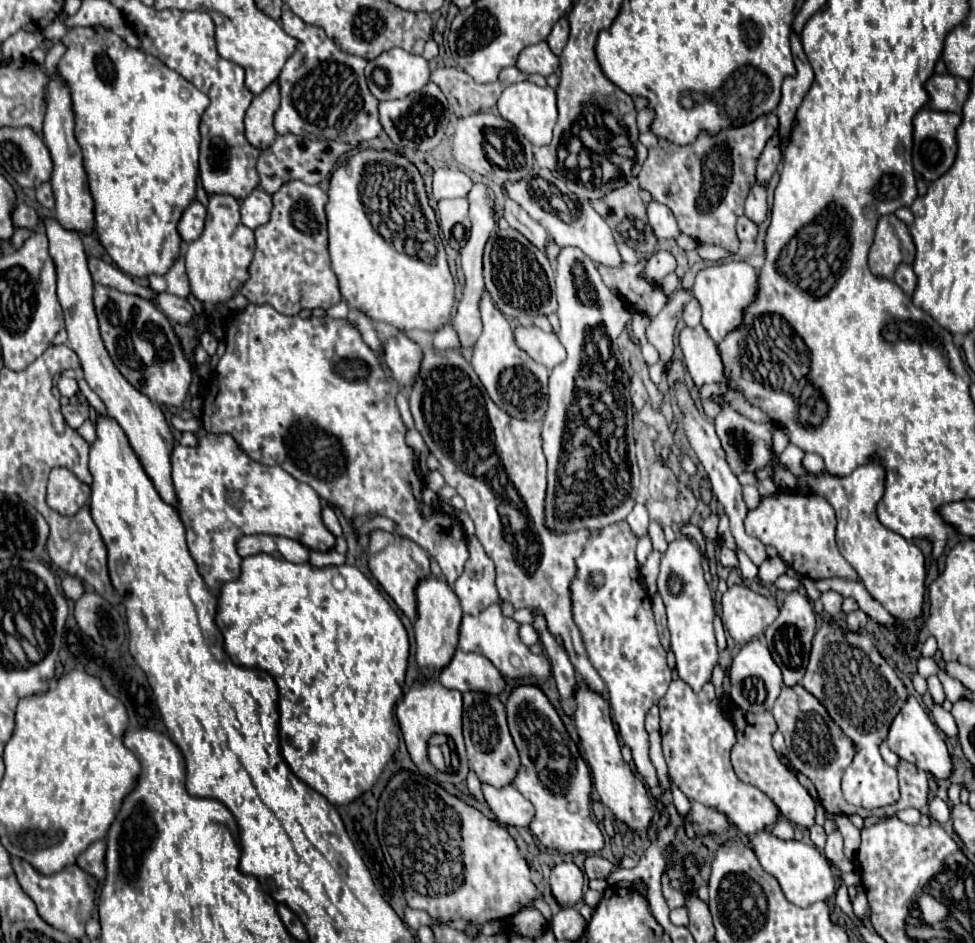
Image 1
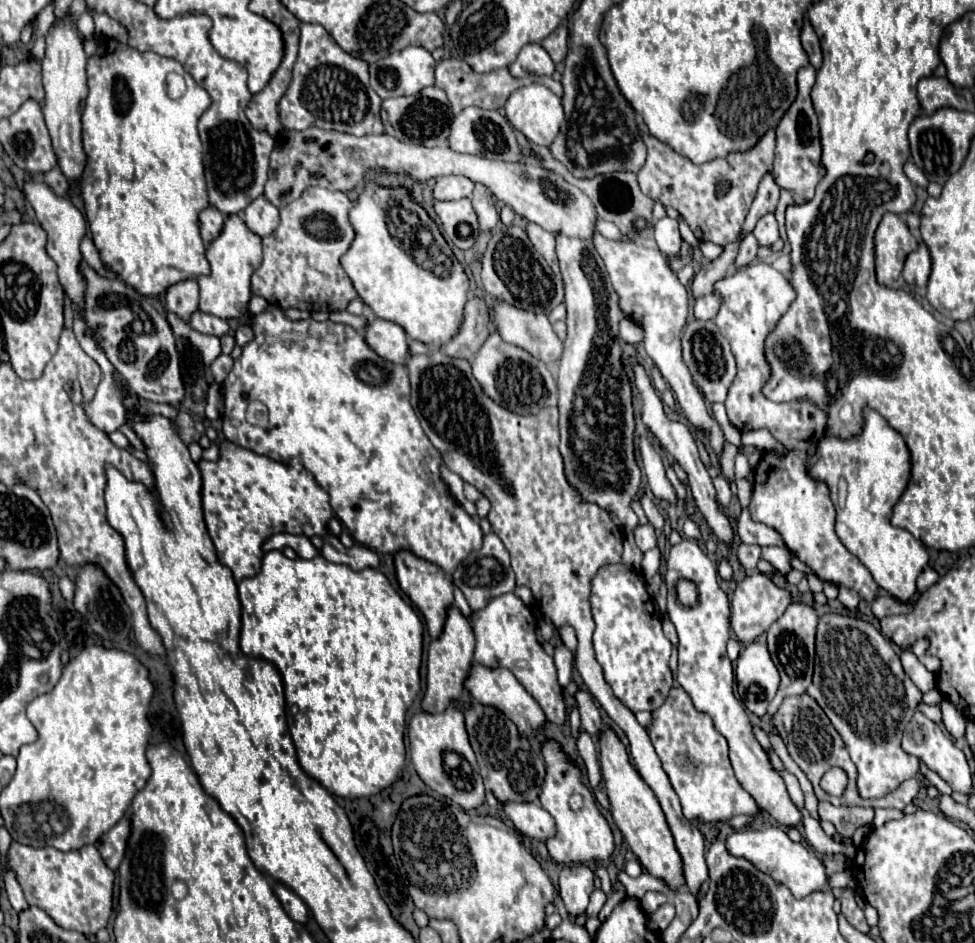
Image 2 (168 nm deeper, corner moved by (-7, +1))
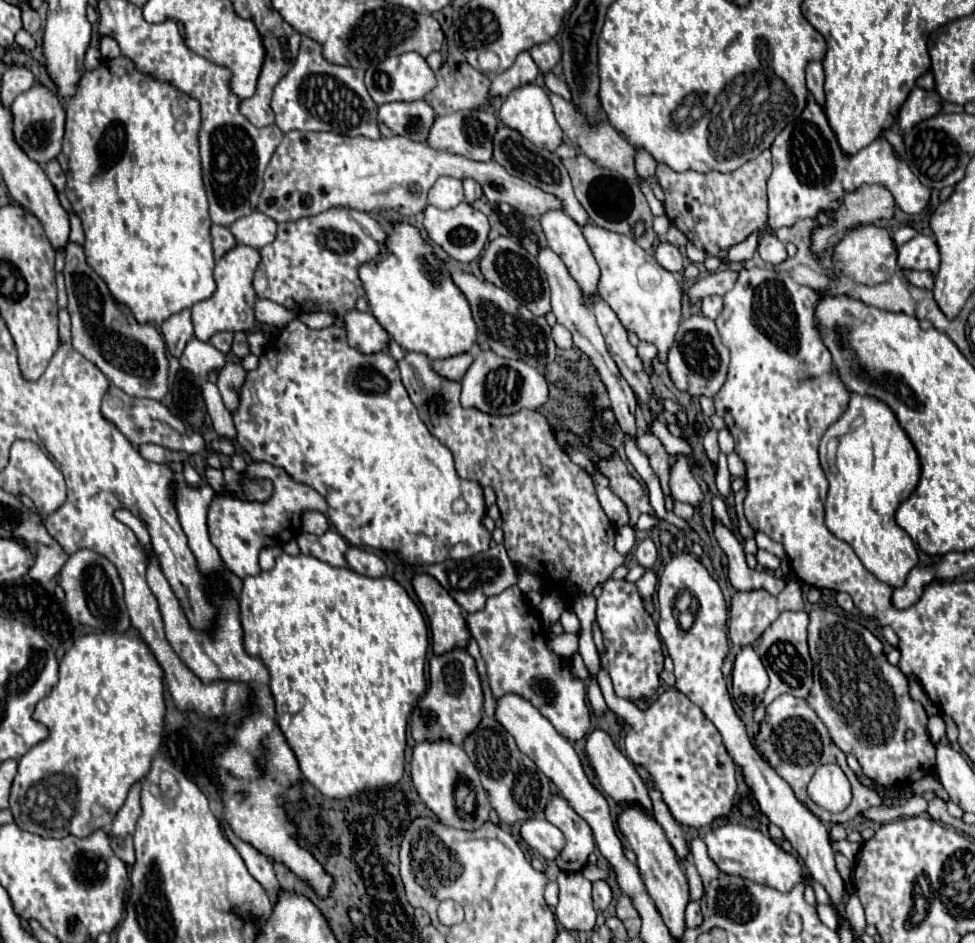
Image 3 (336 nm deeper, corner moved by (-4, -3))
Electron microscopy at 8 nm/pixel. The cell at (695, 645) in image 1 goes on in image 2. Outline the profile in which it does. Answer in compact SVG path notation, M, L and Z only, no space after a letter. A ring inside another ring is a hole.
M682 540L672 546L666 560L666 586L668 586L668 616L678 632L678 682L690 694L694 706L700 712L712 716L718 732L728 740L730 762L734 774L744 790L752 794L762 810L768 810L776 822L792 828L800 824L800 812L790 800L782 776L772 768L764 748L752 734L752 724L742 704L734 698L734 670L726 656L726 642L730 638L730 602L722 588L718 586L718 570L702 552L696 540ZM690 580L698 588L698 602L694 606L684 606L676 594L676 582Z

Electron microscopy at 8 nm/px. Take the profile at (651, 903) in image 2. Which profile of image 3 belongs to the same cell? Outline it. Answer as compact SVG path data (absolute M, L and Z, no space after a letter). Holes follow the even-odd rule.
M619 896L617 904L615 904L615 916L619 920L627 920L627 918L637 918L637 910L633 908L631 900L627 896Z

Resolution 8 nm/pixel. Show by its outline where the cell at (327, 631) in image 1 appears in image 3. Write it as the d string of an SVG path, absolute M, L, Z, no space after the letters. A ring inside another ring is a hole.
M281 552L275 558L275 566L269 572L261 572L257 576L247 576L243 580L243 592L239 596L239 618L241 626L245 632L245 650L251 656L257 656L263 660L265 668L269 670L271 676L271 694L275 700L275 716L277 716L277 726L283 732L287 744L291 746L299 768L309 784L313 784L323 796L329 798L347 798L351 794L363 792L363 790L373 790L377 786L385 784L397 784L403 776L403 754L405 754L405 730L407 730L407 720L417 704L417 700L423 696L427 684L425 684L425 656L427 656L427 624L417 608L417 604L411 600L407 590L397 584L389 576L381 578L369 578L353 572L351 568L333 568L313 556L305 554L285 554Z

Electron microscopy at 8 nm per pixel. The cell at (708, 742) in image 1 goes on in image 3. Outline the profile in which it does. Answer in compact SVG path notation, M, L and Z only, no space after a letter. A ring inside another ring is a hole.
M599 666L597 682L607 706L629 722L625 736L625 752L629 760L647 770L661 800L681 826L705 828L715 818L727 816L733 810L737 794L735 764L723 746L721 734L701 708L697 708L685 694L671 688L643 712L629 700L615 696L603 666Z

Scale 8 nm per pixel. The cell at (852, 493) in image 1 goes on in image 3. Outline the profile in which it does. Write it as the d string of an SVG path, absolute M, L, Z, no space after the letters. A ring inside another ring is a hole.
M851 392L847 410L821 440L819 458L829 480L829 494L825 500L827 528L855 550L873 576L891 588L901 588L909 570L917 564L917 548L911 536L897 526L895 510L915 490L921 476L921 464L895 412L875 396ZM831 438L839 440L835 454L837 474L831 474L825 460L827 442Z

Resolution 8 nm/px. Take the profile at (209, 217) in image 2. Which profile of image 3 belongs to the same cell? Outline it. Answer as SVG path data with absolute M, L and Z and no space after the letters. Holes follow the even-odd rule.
M211 226L211 236L213 236L213 250L215 250L215 258L225 256L225 252L233 250L237 246L235 236L231 234L229 228L225 226Z

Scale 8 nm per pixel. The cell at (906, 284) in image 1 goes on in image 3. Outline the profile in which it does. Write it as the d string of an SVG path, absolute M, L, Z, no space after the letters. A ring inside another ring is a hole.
M917 234L915 238L911 238L897 250L897 264L899 268L909 268L909 270L937 272L941 260L935 238L925 234Z

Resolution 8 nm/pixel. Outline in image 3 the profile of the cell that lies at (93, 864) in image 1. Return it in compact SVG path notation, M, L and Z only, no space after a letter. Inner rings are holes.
M135 782L129 790L129 796L125 800L125 804L121 806L121 810L117 812L113 824L109 826L109 834L113 838L113 848L115 854L125 862L125 864L133 864L135 860L135 850L133 850L133 830L135 830L135 822L141 816L141 802L139 802L139 794L141 794L141 782Z

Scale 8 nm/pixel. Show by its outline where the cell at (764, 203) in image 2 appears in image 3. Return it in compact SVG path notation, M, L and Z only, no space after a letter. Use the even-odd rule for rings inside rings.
M753 232L745 242L729 248L729 260L731 262L745 262L745 260L751 260L753 254L755 254L755 248L757 248L757 240L759 240L761 232Z

